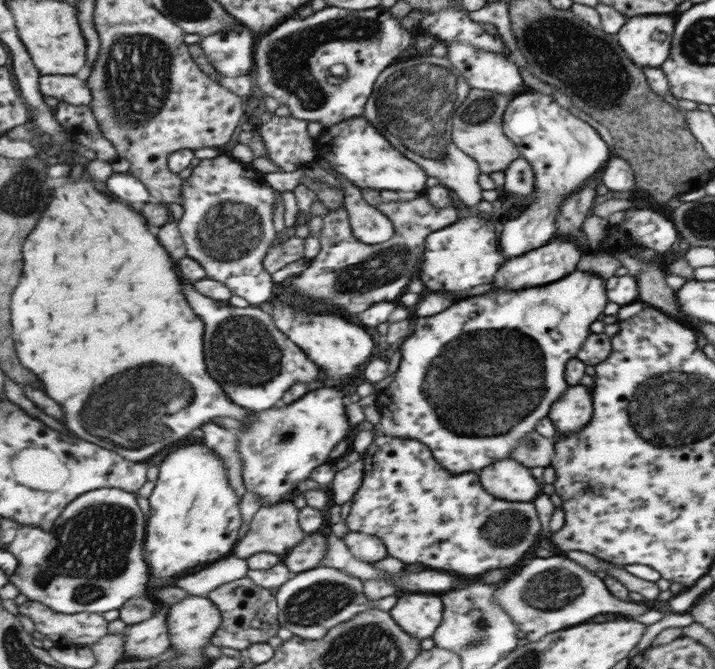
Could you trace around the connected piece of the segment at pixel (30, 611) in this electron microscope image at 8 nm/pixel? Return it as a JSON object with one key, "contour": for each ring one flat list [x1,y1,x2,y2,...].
{"contour":[[27,600,17,607,18,614,29,617,35,629,56,645,90,646,109,633,110,622,101,613,63,614,33,600]]}

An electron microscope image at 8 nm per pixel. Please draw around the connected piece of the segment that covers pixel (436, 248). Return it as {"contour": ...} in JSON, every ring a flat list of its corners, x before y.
{"contour":[[459,218,455,226,437,230,426,242,427,252,423,254,417,276,423,282,422,286,431,292,461,292,489,284,493,282,493,274,499,266,505,264,505,258,499,254,493,226,479,218]]}

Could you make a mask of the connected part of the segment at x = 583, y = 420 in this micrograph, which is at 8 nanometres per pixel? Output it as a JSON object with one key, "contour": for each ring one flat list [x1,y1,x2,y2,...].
{"contour":[[583,385,570,386,567,394,561,394,563,400,556,401,550,407,549,420,555,426,556,434,571,436,590,422,593,406,591,406,591,392]]}

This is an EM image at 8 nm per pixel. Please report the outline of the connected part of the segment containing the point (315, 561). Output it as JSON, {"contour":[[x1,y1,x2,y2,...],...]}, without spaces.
{"contour":[[309,534,298,544,295,550,287,552,282,562,293,575,319,566,319,560,325,557,325,538,321,534]]}

